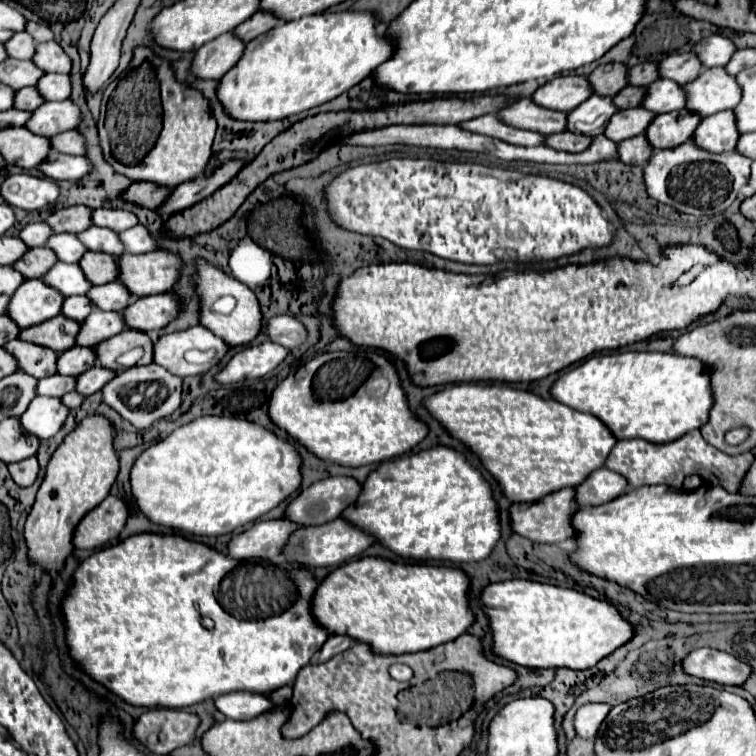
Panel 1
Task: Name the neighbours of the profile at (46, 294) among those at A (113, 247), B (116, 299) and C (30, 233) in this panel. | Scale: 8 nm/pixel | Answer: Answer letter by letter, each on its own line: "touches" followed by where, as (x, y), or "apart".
A: apart
B: apart
C: apart

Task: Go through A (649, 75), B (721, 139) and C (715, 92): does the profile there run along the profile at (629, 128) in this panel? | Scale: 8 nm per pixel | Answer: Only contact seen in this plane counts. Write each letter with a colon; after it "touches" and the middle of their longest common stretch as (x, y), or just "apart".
A: apart
B: apart
C: apart

